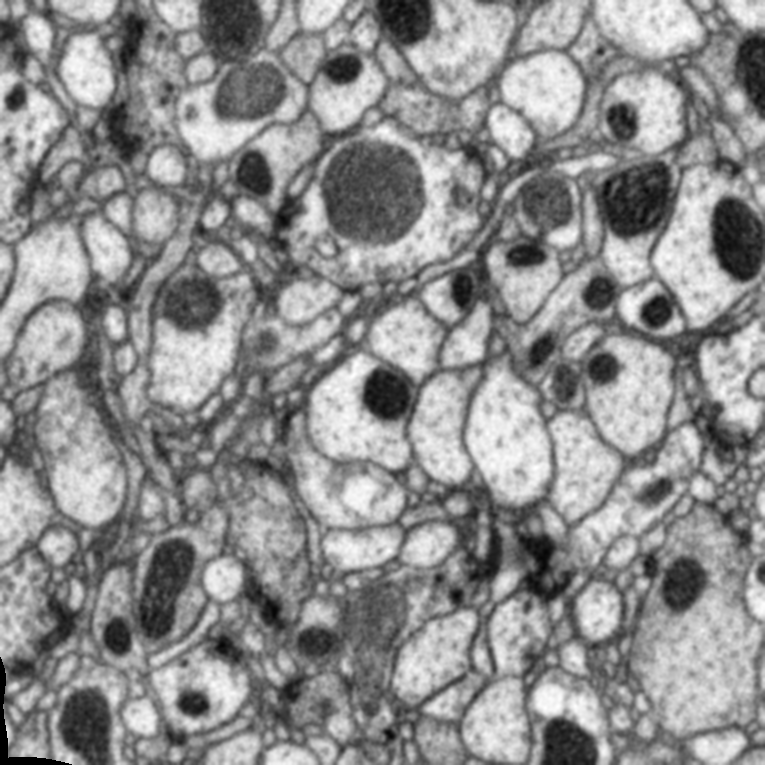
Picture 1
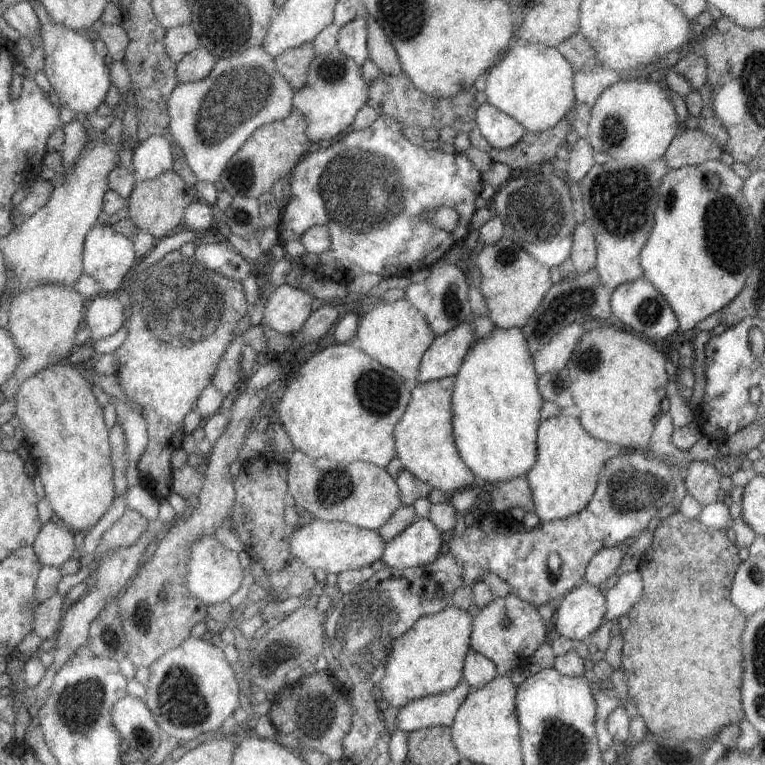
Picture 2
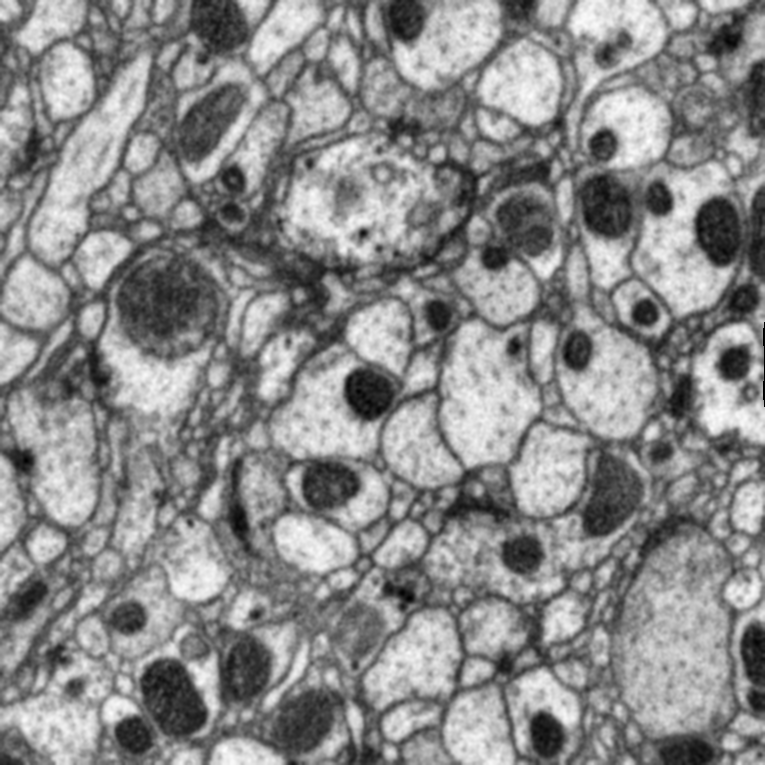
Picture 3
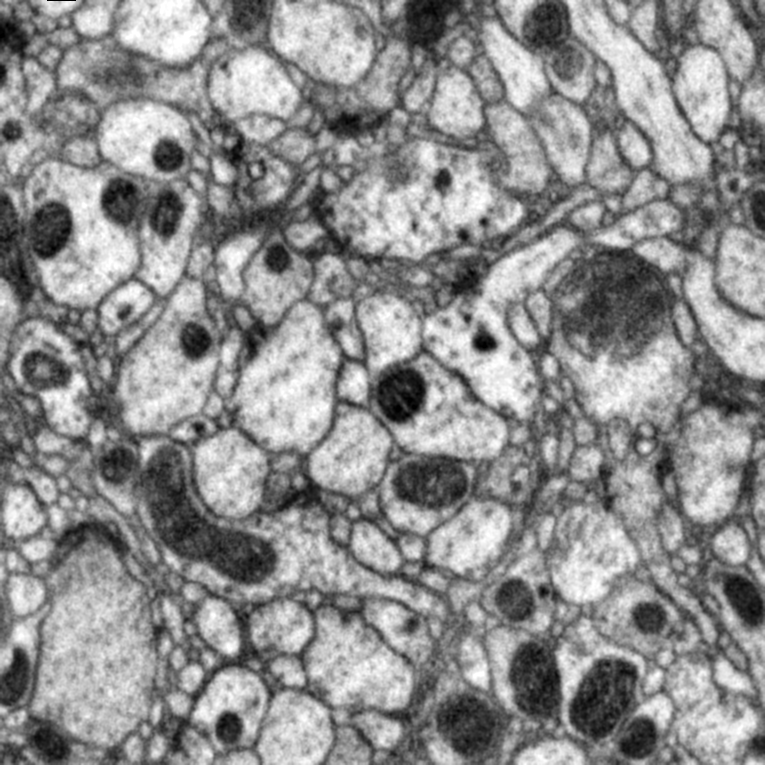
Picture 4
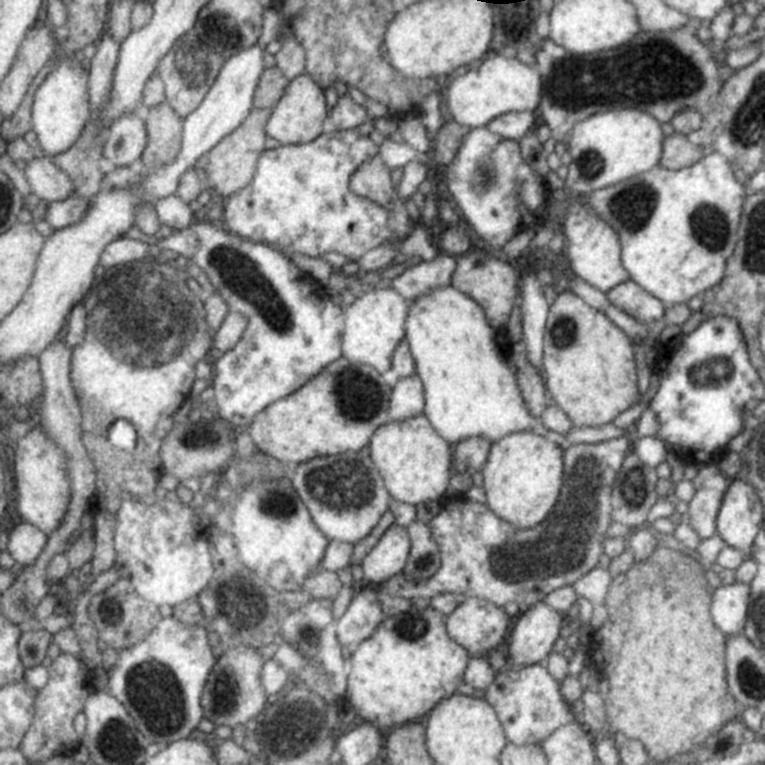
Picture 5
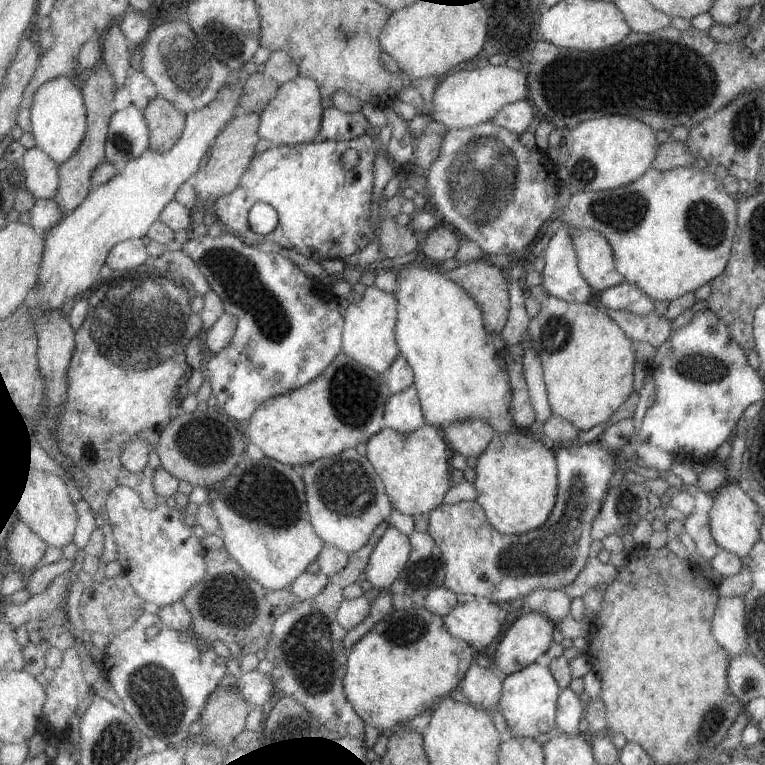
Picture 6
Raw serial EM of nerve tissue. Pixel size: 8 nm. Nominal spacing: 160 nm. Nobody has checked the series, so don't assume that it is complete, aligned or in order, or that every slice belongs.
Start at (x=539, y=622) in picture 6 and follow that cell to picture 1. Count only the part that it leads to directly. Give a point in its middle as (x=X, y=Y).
(x=597, y=610)

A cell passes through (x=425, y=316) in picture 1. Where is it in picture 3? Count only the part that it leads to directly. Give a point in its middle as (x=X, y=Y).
(x=381, y=332)

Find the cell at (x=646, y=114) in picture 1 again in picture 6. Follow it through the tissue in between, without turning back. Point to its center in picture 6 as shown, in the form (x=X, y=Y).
(x=609, y=151)

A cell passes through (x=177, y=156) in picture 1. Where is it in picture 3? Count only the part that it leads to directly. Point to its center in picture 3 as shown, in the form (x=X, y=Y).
(x=144, y=150)

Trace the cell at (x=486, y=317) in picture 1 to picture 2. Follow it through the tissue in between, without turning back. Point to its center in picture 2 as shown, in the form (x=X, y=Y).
(x=445, y=355)

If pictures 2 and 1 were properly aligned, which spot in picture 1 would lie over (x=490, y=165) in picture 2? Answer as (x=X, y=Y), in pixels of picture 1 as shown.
(x=490, y=165)

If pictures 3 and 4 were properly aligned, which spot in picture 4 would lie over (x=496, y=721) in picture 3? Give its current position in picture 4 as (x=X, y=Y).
(x=268, y=721)

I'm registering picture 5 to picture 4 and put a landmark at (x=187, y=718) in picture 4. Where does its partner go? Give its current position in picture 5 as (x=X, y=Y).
(x=577, y=718)

